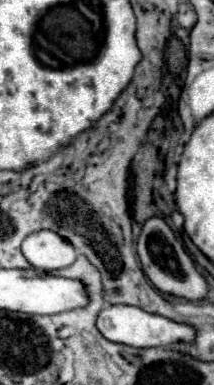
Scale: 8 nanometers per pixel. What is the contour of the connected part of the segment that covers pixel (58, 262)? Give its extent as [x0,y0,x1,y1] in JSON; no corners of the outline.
[23,231,77,271]

